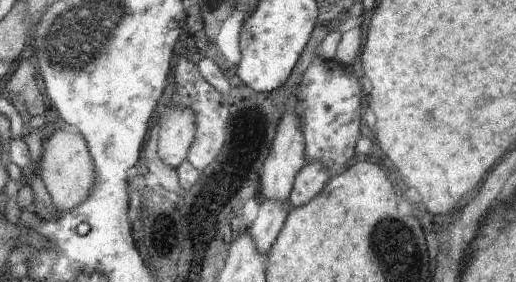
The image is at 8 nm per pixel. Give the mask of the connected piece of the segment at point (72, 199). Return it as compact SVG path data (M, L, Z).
M55 130L44 141L38 175L59 212L72 212L73 208L81 205L91 193L96 180L94 161L81 133L74 130Z

